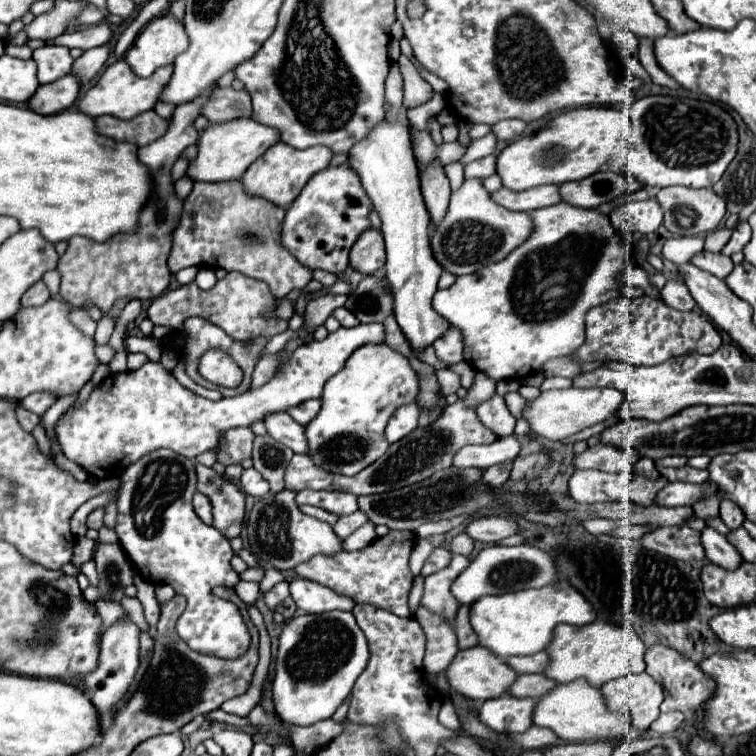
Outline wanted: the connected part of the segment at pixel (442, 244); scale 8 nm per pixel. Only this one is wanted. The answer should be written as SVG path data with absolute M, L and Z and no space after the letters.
M466 180L460 190L452 192L448 214L444 216L442 226L430 232L430 244L434 258L442 264L442 268L462 276L504 260L512 250L524 244L532 232L534 224L528 212L512 212L494 204L480 180Z

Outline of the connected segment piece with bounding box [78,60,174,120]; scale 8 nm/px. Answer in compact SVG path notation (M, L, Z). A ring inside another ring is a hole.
M116 60L114 64L110 64L102 72L98 82L84 94L84 98L78 102L78 106L84 114L88 114L92 118L102 116L102 114L112 114L112 116L126 118L126 120L134 118L134 116L138 116L146 110L152 110L156 106L156 102L160 100L162 90L166 88L166 84L172 78L172 70L174 70L174 66L170 64L170 66L158 68L158 72L154 72L148 78L140 78L140 76L134 74L134 70L130 70L126 60Z

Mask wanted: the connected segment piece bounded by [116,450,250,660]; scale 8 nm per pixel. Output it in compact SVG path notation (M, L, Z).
M154 450L152 454L146 454L136 464L130 464L120 476L120 492L118 492L118 524L116 534L120 540L120 546L124 548L126 556L130 558L132 566L138 570L138 574L152 582L152 584L172 584L176 594L186 596L188 604L184 610L184 616L178 618L176 632L178 636L196 652L224 658L224 660L236 660L244 656L250 648L250 632L248 626L242 620L240 610L226 600L220 600L210 594L210 588L217 585L234 587L240 580L238 574L230 566L230 558L234 556L230 542L212 526L206 526L192 508L192 496L196 494L196 470L194 460L176 454L174 450Z

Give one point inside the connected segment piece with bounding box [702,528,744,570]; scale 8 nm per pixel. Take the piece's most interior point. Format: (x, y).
(718, 549)

